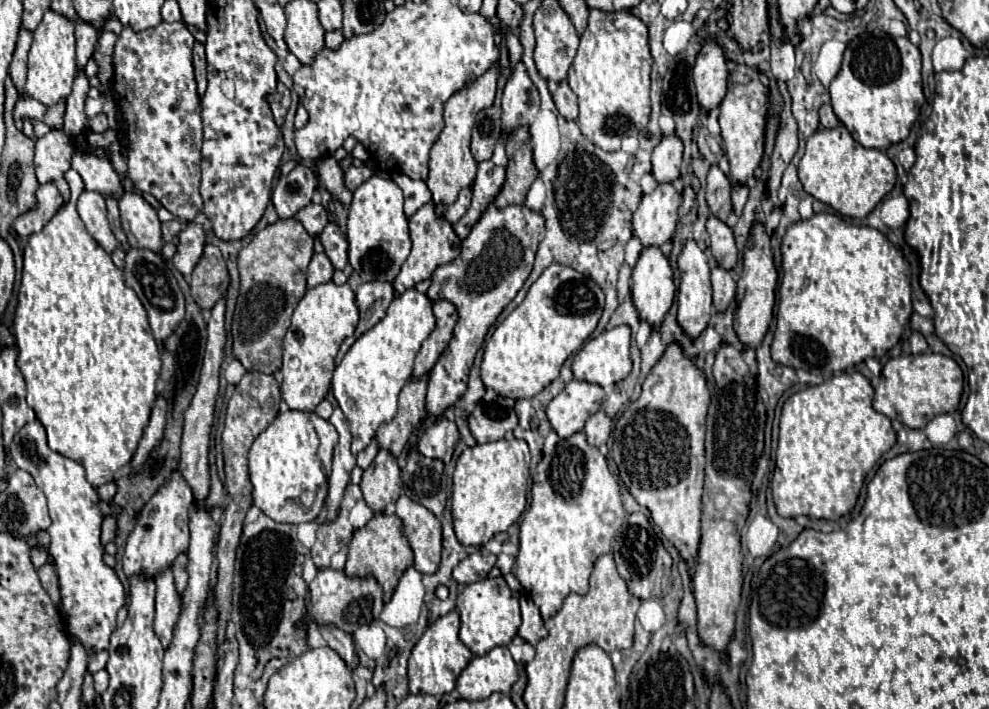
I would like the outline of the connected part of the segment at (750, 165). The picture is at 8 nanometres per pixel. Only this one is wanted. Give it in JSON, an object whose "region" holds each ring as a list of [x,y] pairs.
{"region":[[[737,65],[729,75],[727,95],[721,101],[719,125],[723,137],[723,151],[731,163],[731,179],[737,185],[747,185],[747,179],[755,173],[763,159],[765,147],[765,123],[767,123],[767,95],[765,85],[759,79],[759,73],[747,65]]]}

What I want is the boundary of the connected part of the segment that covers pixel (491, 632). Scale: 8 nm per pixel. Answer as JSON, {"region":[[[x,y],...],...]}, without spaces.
{"region":[[[487,577],[467,585],[457,597],[457,611],[461,615],[459,639],[469,647],[473,655],[485,655],[493,647],[509,645],[521,625],[519,601],[513,597],[503,577]]]}

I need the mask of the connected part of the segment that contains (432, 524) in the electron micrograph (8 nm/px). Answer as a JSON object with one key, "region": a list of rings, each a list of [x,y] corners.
{"region":[[[401,495],[397,501],[397,517],[405,523],[409,545],[415,553],[415,567],[421,573],[435,573],[441,557],[441,523],[423,505]]]}

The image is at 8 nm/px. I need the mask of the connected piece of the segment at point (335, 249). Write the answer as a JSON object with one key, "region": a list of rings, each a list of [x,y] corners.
{"region":[[[331,221],[323,233],[319,235],[327,257],[331,259],[335,269],[345,269],[347,265],[347,239],[343,235],[343,231],[339,229],[337,221]]]}

